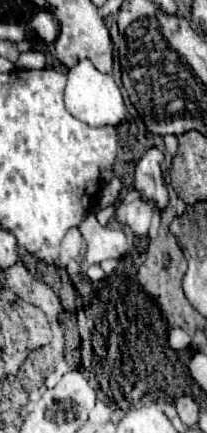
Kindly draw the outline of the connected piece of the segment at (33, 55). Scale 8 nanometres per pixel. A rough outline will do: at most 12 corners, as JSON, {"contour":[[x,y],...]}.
{"contour":[[25,52],[19,56],[19,68],[37,70],[45,66],[41,52]]}

